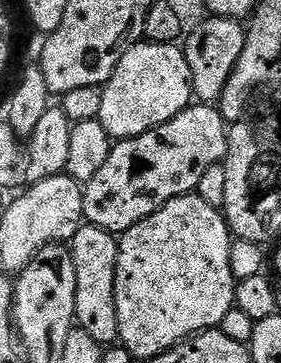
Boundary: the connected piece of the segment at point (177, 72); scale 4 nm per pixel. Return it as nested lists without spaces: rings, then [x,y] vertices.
[[[177,43],[133,44],[120,58],[116,70],[102,88],[104,103],[100,105],[98,120],[108,130],[111,140],[131,140],[159,128],[164,122],[176,118],[192,103],[190,71],[185,51]]]

